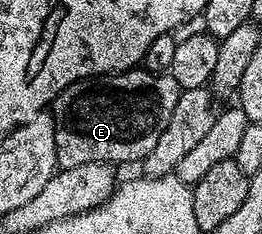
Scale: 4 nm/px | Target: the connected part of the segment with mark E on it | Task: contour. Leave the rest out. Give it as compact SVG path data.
M144 68L120 70L118 74L71 84L51 103L58 167L66 170L92 162L140 163L155 148L163 128L167 128L181 92L168 72L152 74Z

